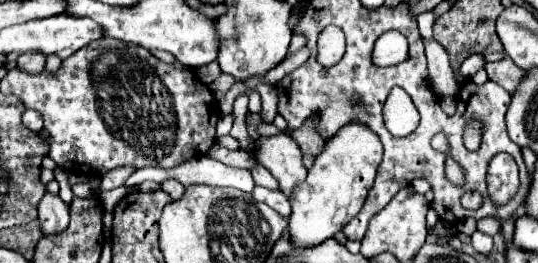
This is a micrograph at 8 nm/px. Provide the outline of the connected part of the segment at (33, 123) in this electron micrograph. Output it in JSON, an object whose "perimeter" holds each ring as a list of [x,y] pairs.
{"perimeter":[[[25,110],[23,112],[23,126],[31,132],[41,132],[41,128],[43,128],[41,114],[37,114],[35,110]]]}

